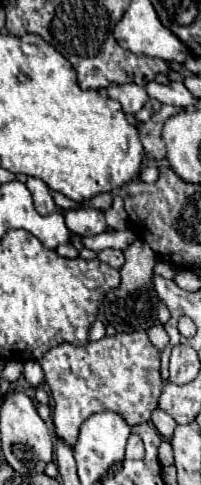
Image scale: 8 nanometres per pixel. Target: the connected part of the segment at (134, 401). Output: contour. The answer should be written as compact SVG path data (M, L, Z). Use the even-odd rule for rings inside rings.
M132 331L132 333L116 333L116 337L105 336L98 341L89 341L82 347L62 343L54 349L50 349L42 359L40 365L44 369L46 383L50 387L50 395L54 401L54 425L56 435L62 437L66 443L74 445L78 437L80 425L98 411L110 409L120 413L128 425L138 425L144 421L150 421L152 411L158 407L158 397L162 393L162 381L160 381L160 351L152 347L146 331Z

